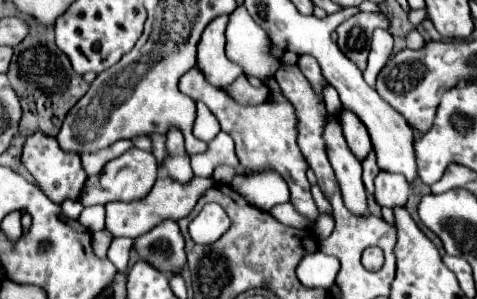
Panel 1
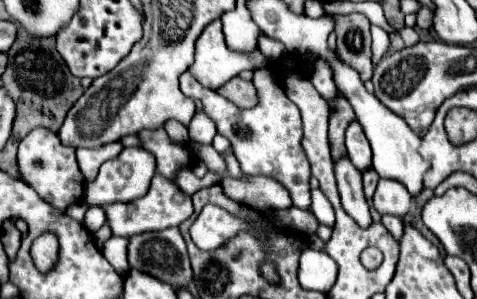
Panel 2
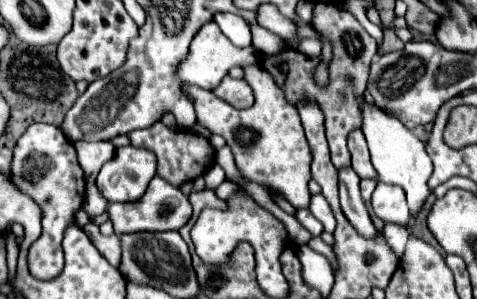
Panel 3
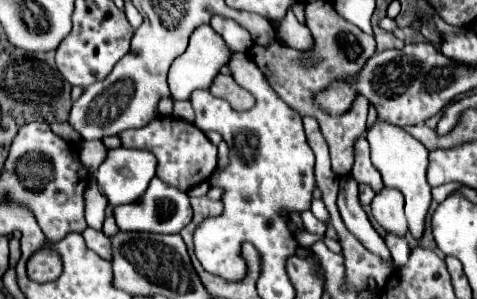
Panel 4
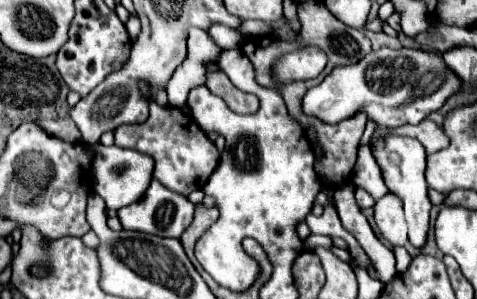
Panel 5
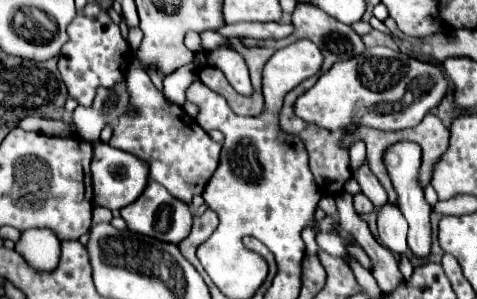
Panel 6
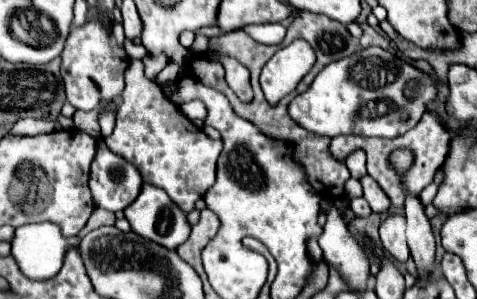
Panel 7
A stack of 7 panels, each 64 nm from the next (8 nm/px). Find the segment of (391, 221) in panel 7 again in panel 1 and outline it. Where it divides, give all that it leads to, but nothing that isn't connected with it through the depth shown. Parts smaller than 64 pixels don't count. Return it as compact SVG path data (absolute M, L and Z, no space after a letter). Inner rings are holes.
M380 170L376 176L376 202L380 206L404 206L410 194L410 184L404 176Z

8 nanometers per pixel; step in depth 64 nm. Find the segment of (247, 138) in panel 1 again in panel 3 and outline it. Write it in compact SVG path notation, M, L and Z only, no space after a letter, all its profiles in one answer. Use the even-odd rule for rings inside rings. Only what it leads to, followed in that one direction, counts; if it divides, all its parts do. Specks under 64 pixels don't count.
M260 65L246 66L244 72L244 78L250 84L255 97L254 106L246 110L236 110L210 90L186 86L186 92L194 98L198 122L202 122L208 130L220 134L228 142L236 158L236 166L240 168L244 178L254 180L264 188L278 190L294 208L308 208L312 154L304 138L298 110L296 106L288 104L283 91Z

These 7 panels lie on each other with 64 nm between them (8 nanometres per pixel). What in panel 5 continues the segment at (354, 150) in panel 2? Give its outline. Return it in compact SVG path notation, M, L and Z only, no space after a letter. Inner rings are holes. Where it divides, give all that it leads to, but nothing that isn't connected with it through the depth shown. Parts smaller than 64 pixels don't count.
M368 144L358 148L358 162L352 172L352 182L356 186L362 186L364 190L368 190L370 196L374 200L378 200L380 196L384 196L388 192L388 188L382 180L382 172L380 172L376 160L372 160L372 158L374 156L372 156L372 150Z

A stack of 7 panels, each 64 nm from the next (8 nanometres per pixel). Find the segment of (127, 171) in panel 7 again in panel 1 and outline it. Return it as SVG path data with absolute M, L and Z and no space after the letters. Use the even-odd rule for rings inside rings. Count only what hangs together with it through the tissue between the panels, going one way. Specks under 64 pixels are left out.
M132 148L126 154L122 154L120 158L110 160L102 174L90 176L80 192L80 204L82 206L94 206L94 204L108 204L114 200L122 200L122 202L132 202L132 200L142 200L150 190L152 184L156 182L158 176L158 162L150 152Z

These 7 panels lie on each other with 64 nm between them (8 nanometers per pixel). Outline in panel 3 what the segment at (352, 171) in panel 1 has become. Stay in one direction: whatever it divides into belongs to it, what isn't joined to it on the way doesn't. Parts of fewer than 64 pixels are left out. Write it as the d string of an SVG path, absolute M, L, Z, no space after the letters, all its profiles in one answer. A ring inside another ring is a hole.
M340 168L338 170L340 178L340 206L346 218L352 222L352 226L366 238L376 236L376 228L370 220L370 214L366 210L366 204L360 196L360 178L352 168Z

